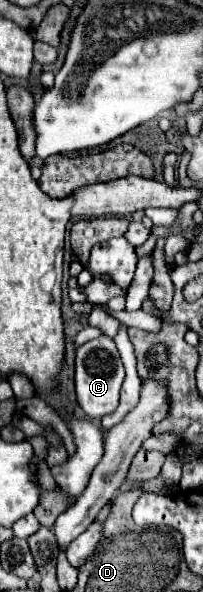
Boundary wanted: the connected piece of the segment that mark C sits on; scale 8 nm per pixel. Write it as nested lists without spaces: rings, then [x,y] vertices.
[[[101,335],[97,339],[87,341],[77,349],[77,359],[75,359],[75,389],[77,389],[77,401],[81,409],[93,417],[101,419],[103,415],[109,415],[117,409],[119,405],[119,391],[121,383],[125,377],[125,369],[119,357],[119,351],[115,347],[115,341],[109,339],[107,335]]]

